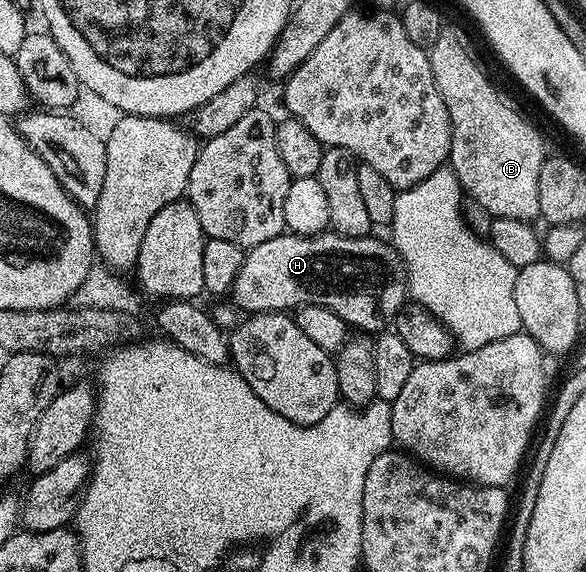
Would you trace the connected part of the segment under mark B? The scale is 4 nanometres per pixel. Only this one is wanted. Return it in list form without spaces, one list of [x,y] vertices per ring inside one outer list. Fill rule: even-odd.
[[[456,30],[438,36],[438,44],[434,44],[428,59],[434,72],[434,80],[438,84],[438,92],[442,92],[442,100],[446,100],[446,108],[450,112],[452,125],[451,152],[449,165],[458,176],[461,191],[468,194],[492,218],[509,218],[535,223],[540,218],[538,204],[538,176],[542,172],[542,164],[546,157],[544,142],[540,134],[496,91],[496,86],[480,71],[478,63],[472,59],[468,50],[463,50],[464,42]]]

